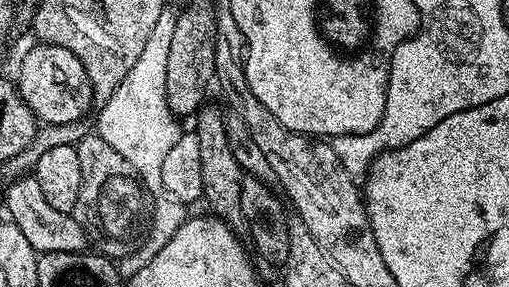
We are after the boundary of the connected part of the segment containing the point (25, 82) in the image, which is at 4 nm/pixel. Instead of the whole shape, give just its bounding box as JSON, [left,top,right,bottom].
[16,43,94,124]

